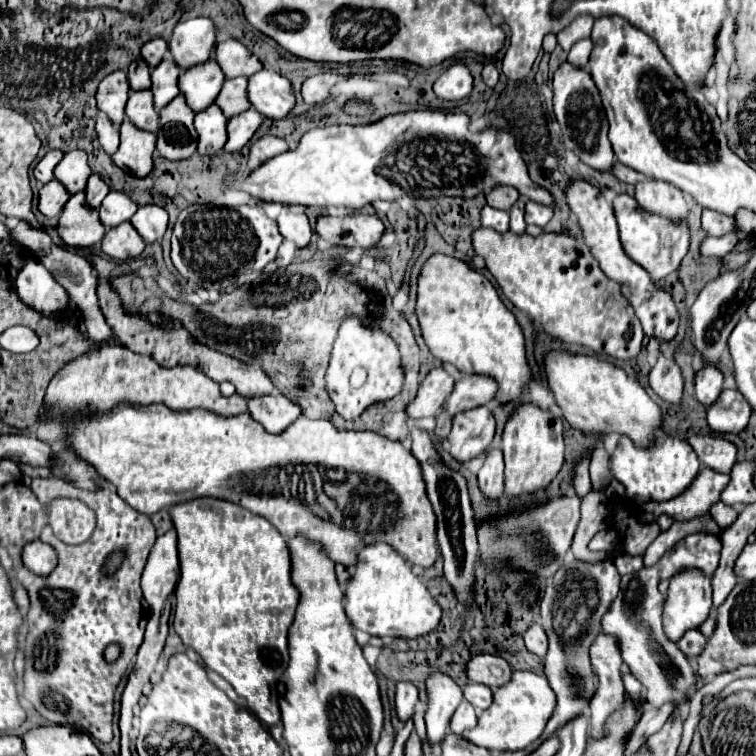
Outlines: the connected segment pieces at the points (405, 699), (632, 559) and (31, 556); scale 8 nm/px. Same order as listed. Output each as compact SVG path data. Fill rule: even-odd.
M399 682L397 684L395 708L397 708L397 716L401 720L409 720L413 716L417 700L419 700L419 690L411 682Z
M628 554L618 555L614 564L621 576L635 574L644 567L642 556L630 556Z
M33 540L23 548L23 564L37 576L49 576L57 566L57 552L49 544Z

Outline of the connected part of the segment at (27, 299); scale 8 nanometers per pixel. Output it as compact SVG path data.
M31 256L15 278L15 290L19 298L39 312L63 316L63 310L71 306L67 292L53 280L47 268L39 260Z

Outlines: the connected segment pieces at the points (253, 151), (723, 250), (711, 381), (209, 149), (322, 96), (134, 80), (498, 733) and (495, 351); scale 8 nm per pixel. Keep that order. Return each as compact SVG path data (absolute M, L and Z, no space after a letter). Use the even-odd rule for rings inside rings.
M261 136L257 142L251 144L249 148L249 164L247 170L251 172L253 168L257 168L257 164L263 164L265 160L269 160L269 156L277 156L277 152L287 152L287 144L283 138L277 136Z
M725 234L721 238L705 236L701 242L701 256L727 256L739 242L737 234Z
M707 366L701 368L695 374L695 392L697 392L697 400L703 406L711 406L715 404L715 400L719 398L723 390L723 372L715 366Z
M215 104L195 114L195 130L199 134L199 140L197 140L199 154L211 156L223 150L225 138L227 138L225 124L227 124L227 118L223 116L221 108L217 108Z
M331 72L313 74L313 76L305 78L305 82L301 84L301 96L307 104L321 104L321 102L327 100L327 96L331 92L331 86L339 80L341 80L341 76L331 74Z
M137 58L129 64L127 68L127 80L129 80L129 88L131 90L147 90L151 88L151 76L149 76L149 66L145 64L145 60Z
M513 672L513 678L509 684L501 686L493 694L493 704L479 712L479 722L473 730L463 732L463 738L489 748L489 750L525 750L531 746L545 730L545 724L555 708L555 692L551 690L545 676L539 676L535 672Z
M433 254L425 260L417 276L415 314L421 326L421 336L435 358L453 364L465 374L493 376L501 388L501 392L497 392L499 402L517 402L521 398L521 390L531 378L523 332L483 274L473 270L461 258Z

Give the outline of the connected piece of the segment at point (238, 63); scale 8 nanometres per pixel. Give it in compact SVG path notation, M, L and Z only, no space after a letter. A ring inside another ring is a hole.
M223 40L215 44L213 58L219 62L225 78L237 78L237 76L253 76L253 72L261 70L261 62L257 56L253 56L239 40Z

